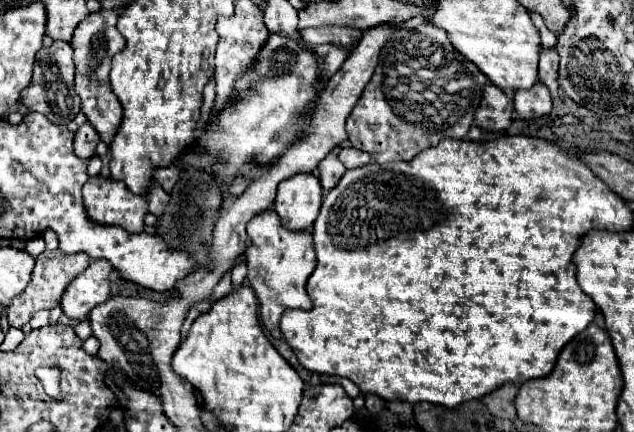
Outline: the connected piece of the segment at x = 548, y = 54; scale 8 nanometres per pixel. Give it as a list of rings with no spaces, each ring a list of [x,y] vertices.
[[[541,47],[541,53],[539,53],[539,81],[543,81],[551,95],[557,97],[557,67],[559,67],[559,55],[555,49],[547,49],[547,47]]]

